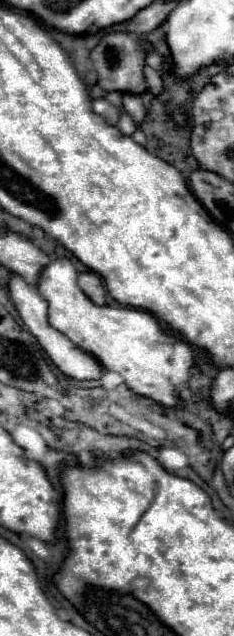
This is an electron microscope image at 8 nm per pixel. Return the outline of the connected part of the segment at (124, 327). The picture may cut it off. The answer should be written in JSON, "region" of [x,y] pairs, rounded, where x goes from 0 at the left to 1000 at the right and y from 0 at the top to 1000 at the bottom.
{"region":[[[261,404],[184,420],[158,458],[209,473],[209,508],[278,524],[329,546],[406,558],[466,583],[500,583],[577,618],[645,624],[697,640],[756,637],[756,618],[808,608],[850,615],[859,624],[893,624],[910,599],[833,577],[808,539],[697,520],[679,505],[628,489],[406,480],[329,448],[329,426],[295,407]]]}

